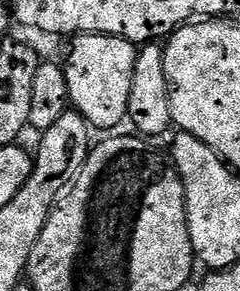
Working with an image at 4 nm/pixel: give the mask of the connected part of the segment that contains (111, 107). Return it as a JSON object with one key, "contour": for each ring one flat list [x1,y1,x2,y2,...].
{"contour":[[85,33,83,35,77,36,75,40,71,42,72,50,68,53,68,61,63,62,64,74,66,75,66,87,70,87,70,95,68,96,71,108,75,112,81,113,82,116,87,119,89,126,93,130,96,129,108,129,104,131,112,131,115,125,125,124,128,115,128,104,130,103,130,83,134,79,134,63,136,62,136,54,138,52,137,46,131,45,126,39,121,37,107,37,101,33]]}

